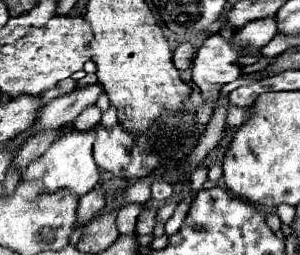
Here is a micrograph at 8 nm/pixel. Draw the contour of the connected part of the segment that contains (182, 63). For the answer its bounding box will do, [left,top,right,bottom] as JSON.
[174,43,196,69]

